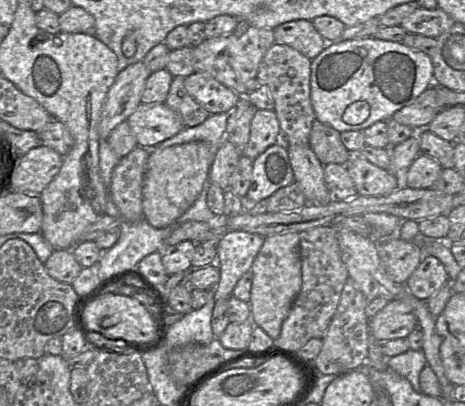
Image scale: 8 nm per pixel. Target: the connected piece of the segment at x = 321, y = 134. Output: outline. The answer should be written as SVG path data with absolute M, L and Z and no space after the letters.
M318 120L313 122L309 135L309 146L322 165L346 165L352 154L343 145L340 132Z

